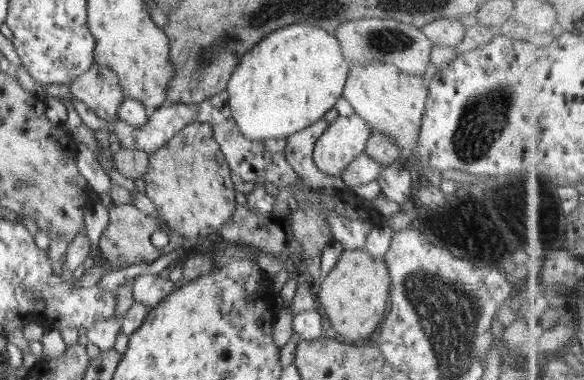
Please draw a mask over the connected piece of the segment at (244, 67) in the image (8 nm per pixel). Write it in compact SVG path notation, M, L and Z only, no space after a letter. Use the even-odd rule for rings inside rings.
M306 23L284 26L262 38L236 64L225 89L232 117L246 139L266 141L287 138L310 127L335 107L343 94L349 70L342 47L332 33Z

